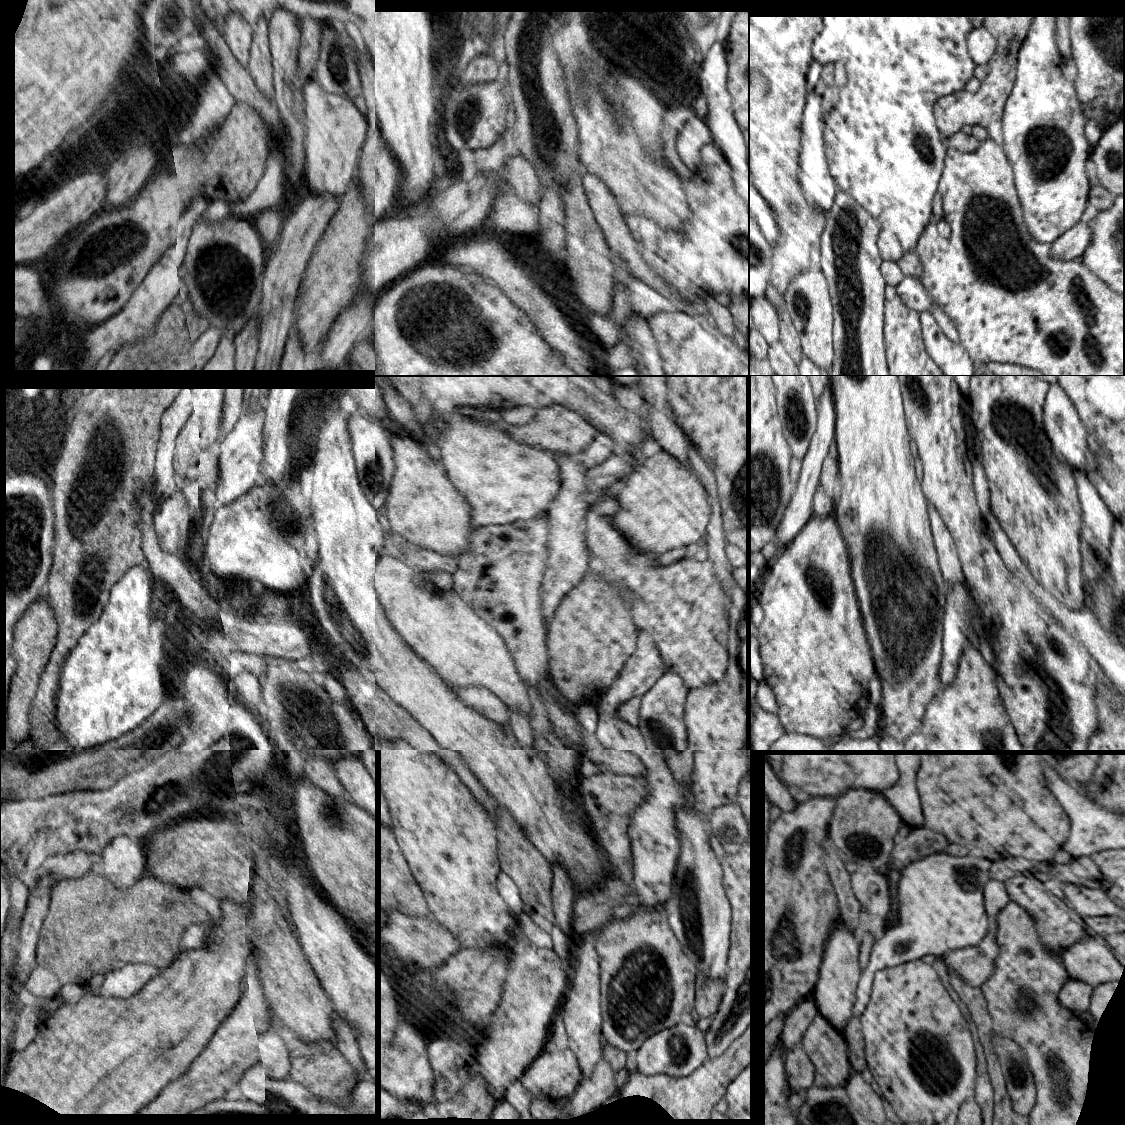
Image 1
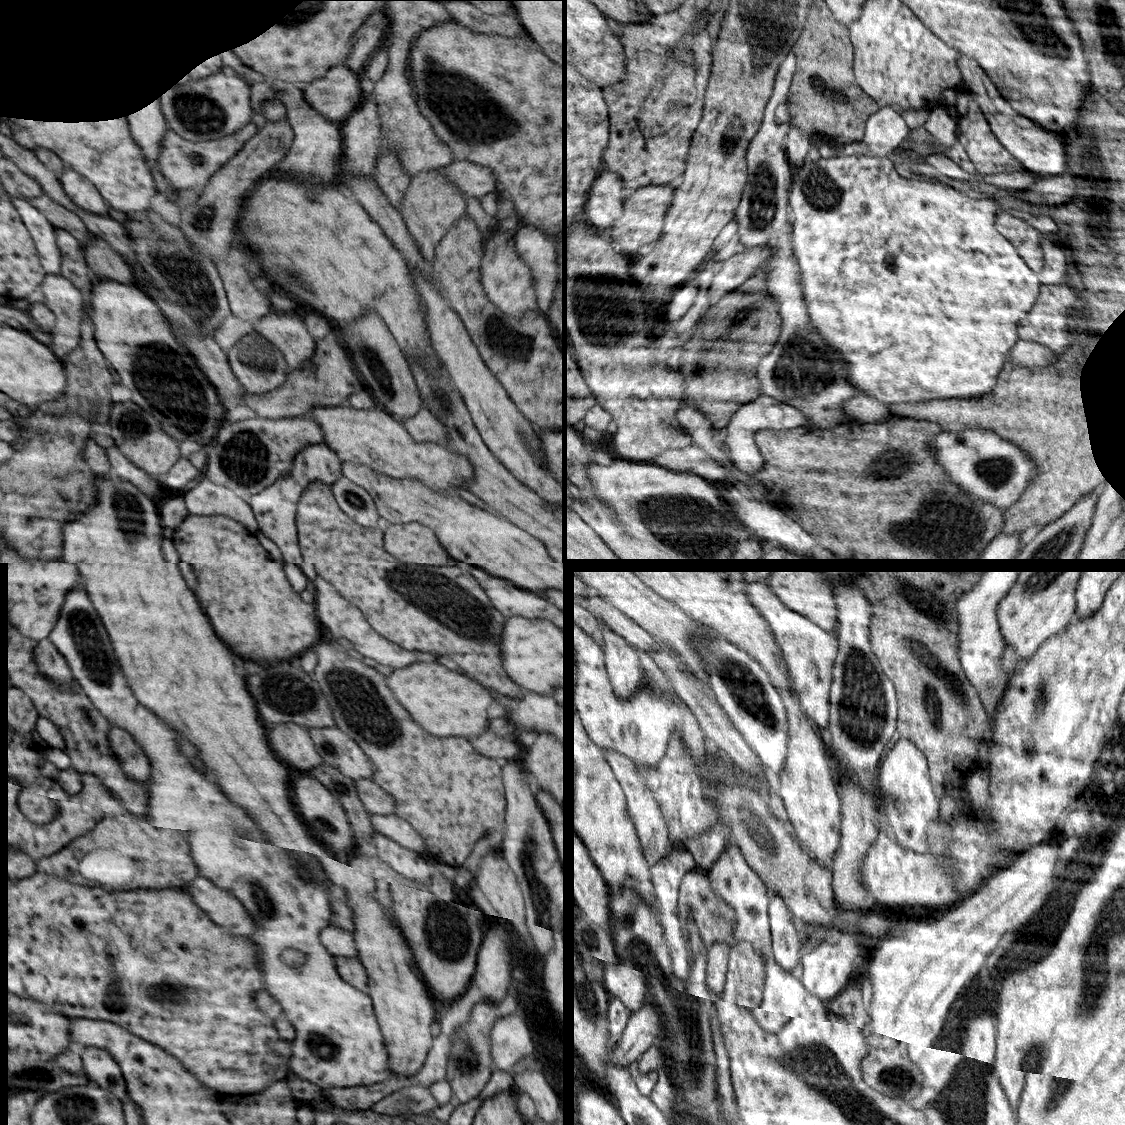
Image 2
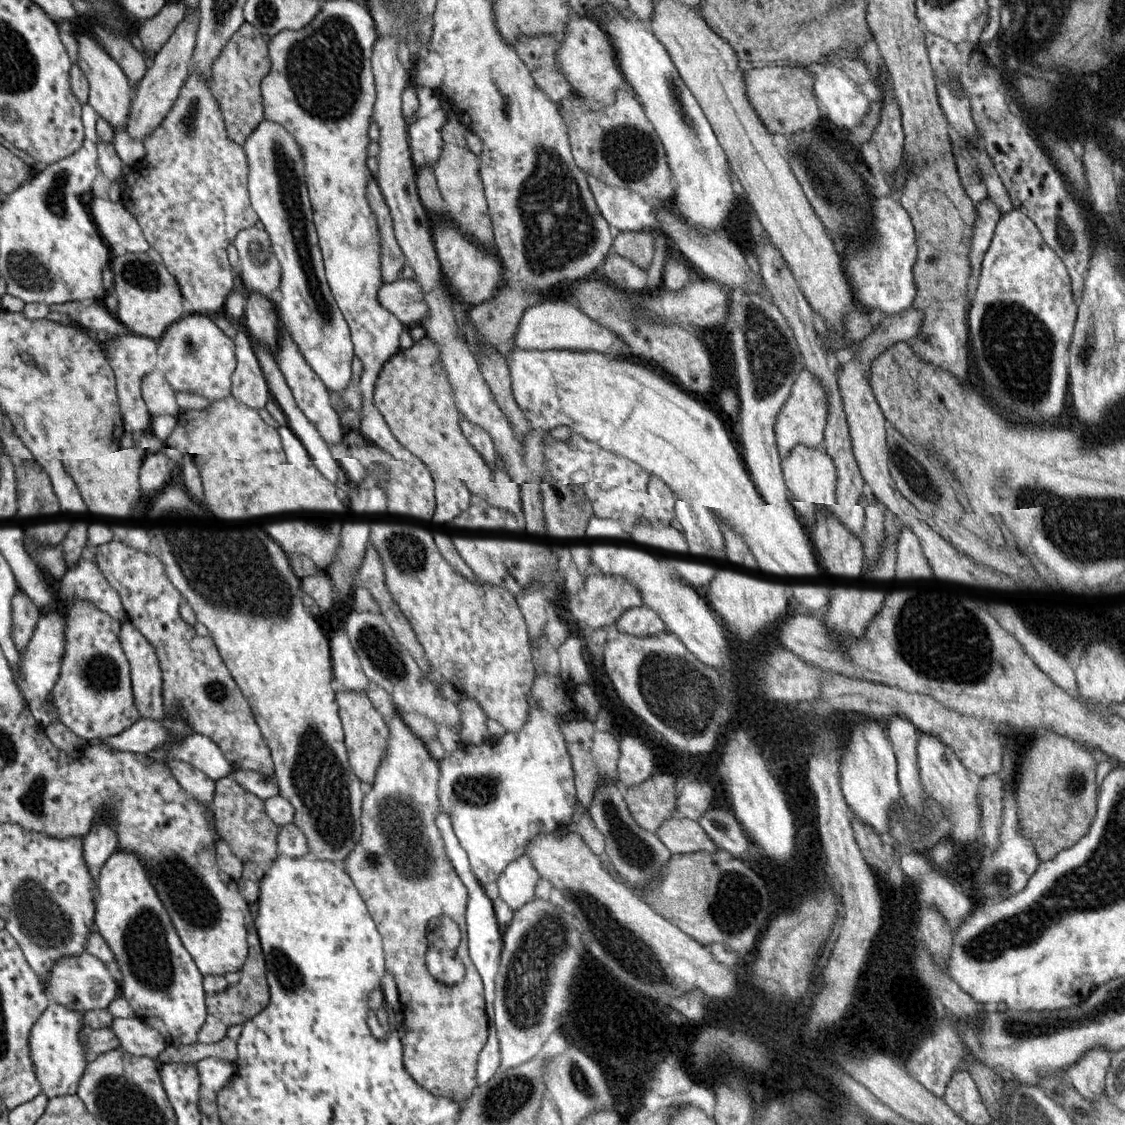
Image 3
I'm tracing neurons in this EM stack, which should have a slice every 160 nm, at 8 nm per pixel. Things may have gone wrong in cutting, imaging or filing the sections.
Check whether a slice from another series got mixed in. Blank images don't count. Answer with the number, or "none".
none

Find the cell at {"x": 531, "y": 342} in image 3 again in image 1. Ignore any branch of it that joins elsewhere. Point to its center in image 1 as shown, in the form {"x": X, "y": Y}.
{"x": 481, "y": 699}

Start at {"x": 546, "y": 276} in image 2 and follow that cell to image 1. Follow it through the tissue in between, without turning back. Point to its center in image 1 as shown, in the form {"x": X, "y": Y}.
{"x": 353, "y": 774}

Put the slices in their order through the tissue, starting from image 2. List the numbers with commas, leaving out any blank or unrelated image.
2, 1, 3

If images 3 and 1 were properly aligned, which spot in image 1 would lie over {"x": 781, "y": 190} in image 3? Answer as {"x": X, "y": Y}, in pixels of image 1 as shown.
{"x": 188, "y": 766}

